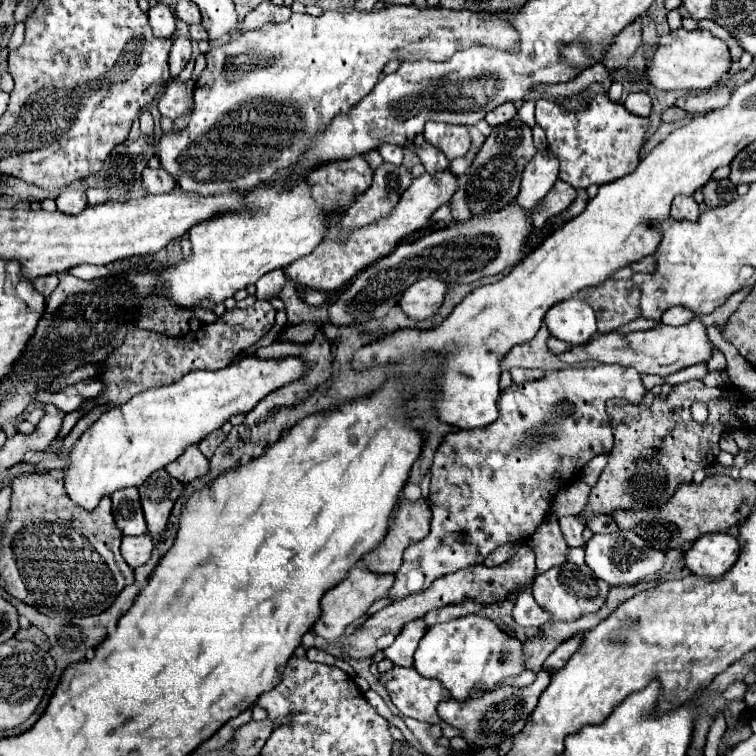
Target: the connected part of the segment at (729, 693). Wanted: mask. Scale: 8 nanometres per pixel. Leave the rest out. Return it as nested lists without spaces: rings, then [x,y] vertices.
[[[737,681],[730,684],[721,695],[727,701],[743,700],[746,690],[747,685],[742,681]]]

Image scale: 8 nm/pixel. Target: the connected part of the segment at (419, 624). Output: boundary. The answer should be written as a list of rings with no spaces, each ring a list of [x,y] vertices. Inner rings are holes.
[[[414,620],[412,624],[404,624],[402,632],[396,636],[394,644],[384,650],[384,658],[388,658],[394,666],[410,668],[414,664],[414,652],[418,648],[420,638],[424,636],[424,620]]]

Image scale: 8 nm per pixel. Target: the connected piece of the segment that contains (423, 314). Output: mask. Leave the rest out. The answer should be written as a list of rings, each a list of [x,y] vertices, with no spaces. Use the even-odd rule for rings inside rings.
[[[422,278],[422,280],[416,280],[404,292],[398,306],[412,320],[426,320],[438,310],[438,306],[444,300],[444,294],[446,294],[444,282],[436,278]]]

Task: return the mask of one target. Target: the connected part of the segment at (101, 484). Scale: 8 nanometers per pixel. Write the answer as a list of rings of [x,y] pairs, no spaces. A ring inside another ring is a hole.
[[[252,356],[252,358],[240,358],[240,362],[232,362],[222,370],[214,370],[214,372],[196,370],[170,386],[150,388],[132,396],[126,404],[114,406],[112,410],[102,414],[92,426],[84,430],[84,434],[70,448],[70,452],[64,458],[66,468],[62,470],[66,494],[74,504],[82,506],[84,510],[94,510],[104,496],[110,496],[112,492],[128,486],[144,484],[144,480],[152,472],[176,460],[188,444],[198,444],[212,430],[220,428],[232,414],[250,412],[266,394],[270,394],[272,390],[284,384],[290,384],[292,380],[296,380],[296,376],[300,376],[300,372],[304,372],[304,366],[296,356],[284,358],[280,362],[258,360],[256,356]]]

